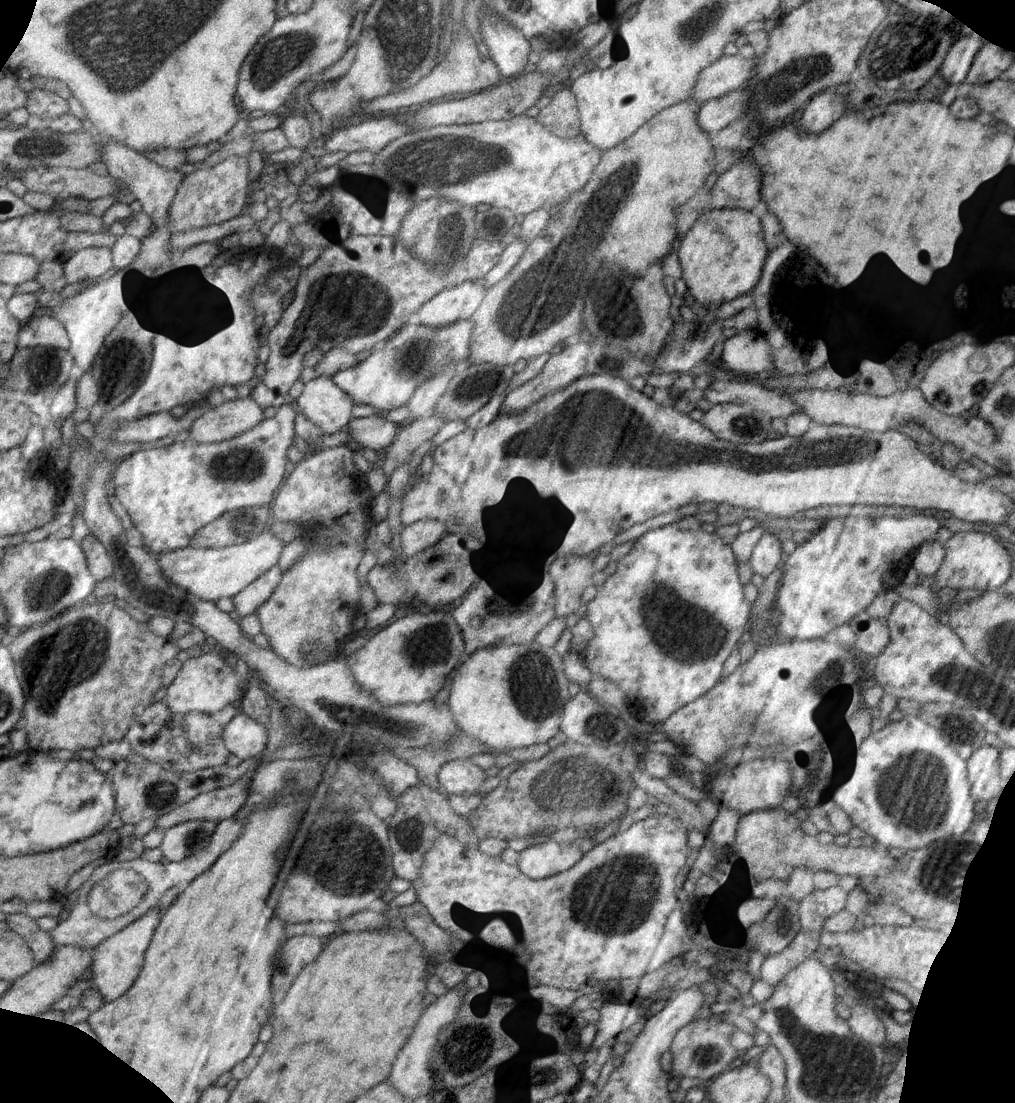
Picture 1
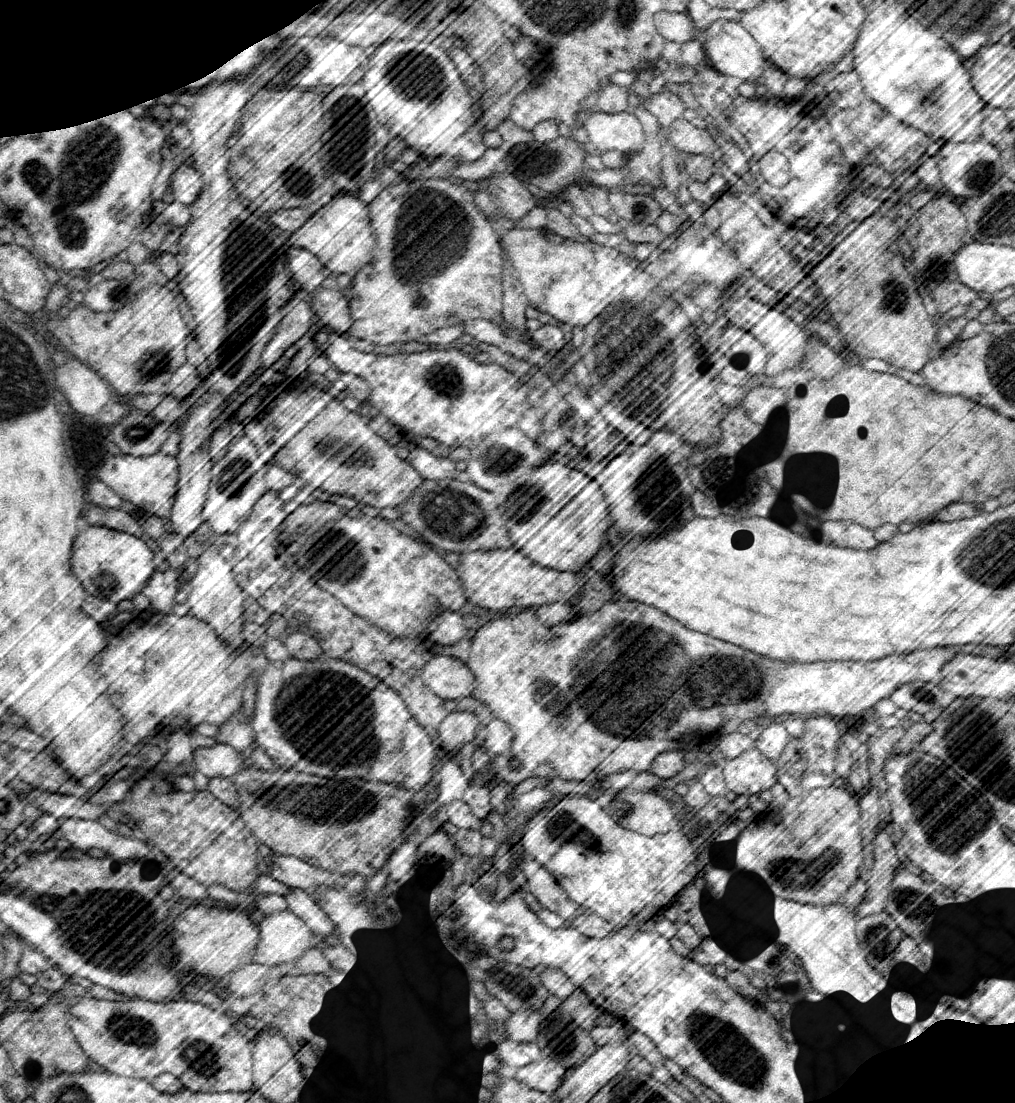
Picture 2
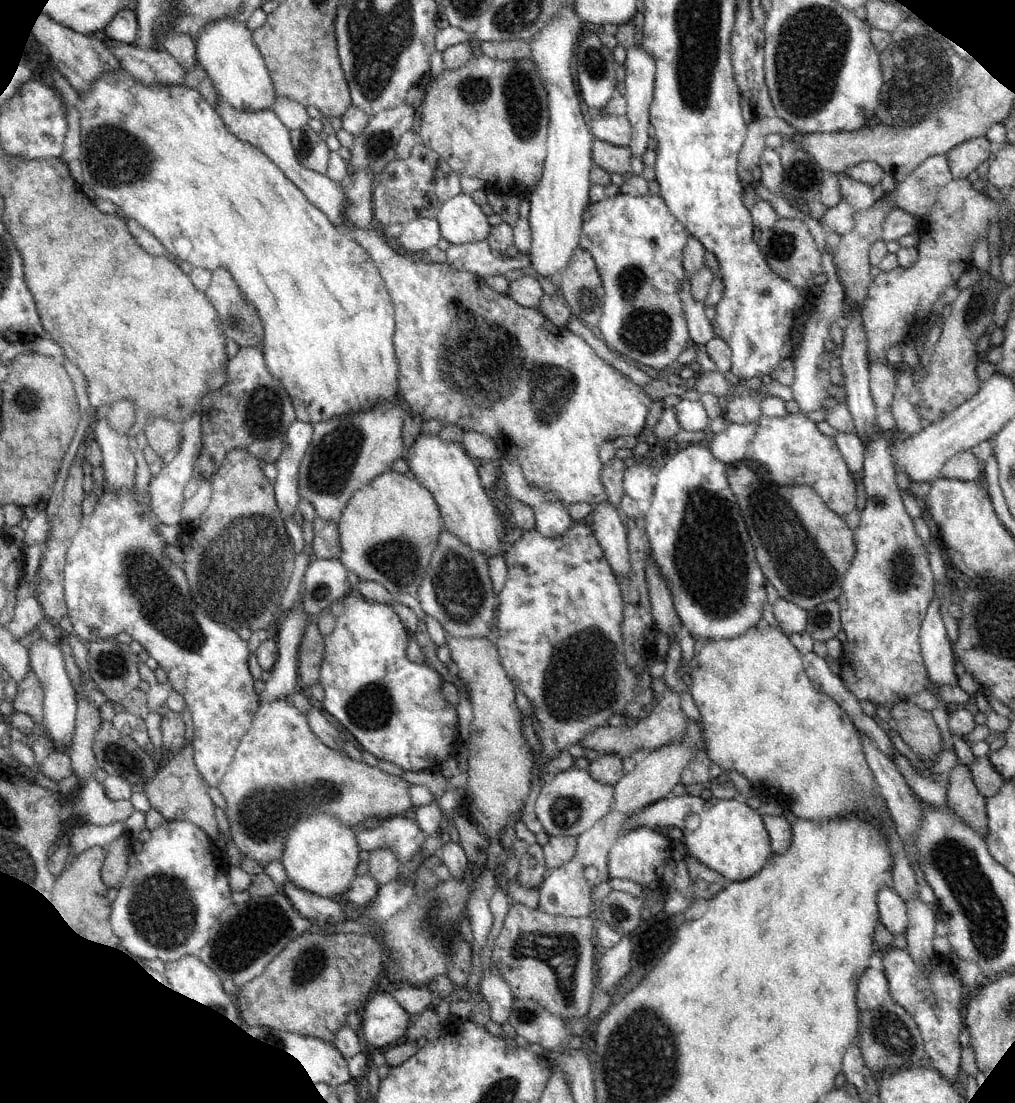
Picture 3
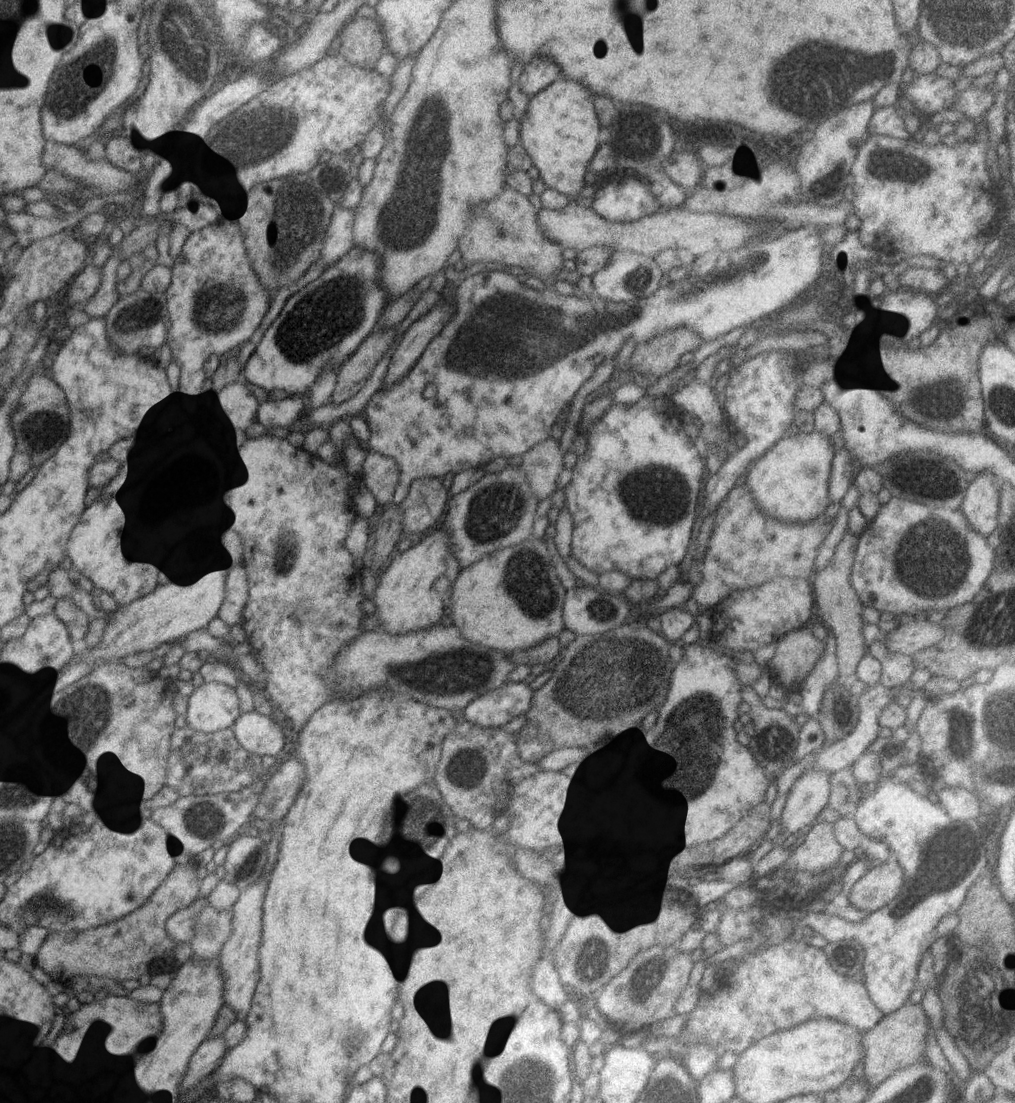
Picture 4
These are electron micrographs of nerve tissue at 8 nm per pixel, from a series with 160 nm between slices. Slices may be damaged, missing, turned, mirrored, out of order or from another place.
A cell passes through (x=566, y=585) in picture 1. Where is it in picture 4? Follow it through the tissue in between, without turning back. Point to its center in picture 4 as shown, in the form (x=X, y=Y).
(x=543, y=463)

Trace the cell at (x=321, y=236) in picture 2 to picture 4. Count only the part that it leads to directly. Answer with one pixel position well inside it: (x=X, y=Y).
(x=790, y=481)

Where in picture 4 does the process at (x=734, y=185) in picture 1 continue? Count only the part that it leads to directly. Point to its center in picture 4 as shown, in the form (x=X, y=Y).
(x=540, y=73)

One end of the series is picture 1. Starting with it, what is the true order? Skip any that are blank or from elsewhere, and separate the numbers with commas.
1, 4, 3, 2

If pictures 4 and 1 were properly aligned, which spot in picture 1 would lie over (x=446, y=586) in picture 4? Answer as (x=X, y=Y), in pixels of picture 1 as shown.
(x=461, y=651)

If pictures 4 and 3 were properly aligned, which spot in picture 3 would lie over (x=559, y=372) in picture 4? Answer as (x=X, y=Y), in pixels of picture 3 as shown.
(x=534, y=696)

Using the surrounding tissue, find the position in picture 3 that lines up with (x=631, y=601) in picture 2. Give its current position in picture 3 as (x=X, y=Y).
(x=418, y=422)

